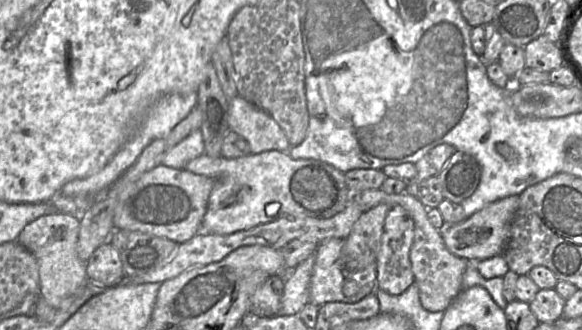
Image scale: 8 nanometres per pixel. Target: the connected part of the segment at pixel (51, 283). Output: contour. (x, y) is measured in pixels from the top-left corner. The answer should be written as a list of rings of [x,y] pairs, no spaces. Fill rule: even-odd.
[[[53,212],[28,223],[17,238],[18,243],[37,259],[40,274],[39,295],[54,309],[58,309],[64,300],[77,295],[89,281],[86,262],[77,253],[78,235],[78,217]]]

